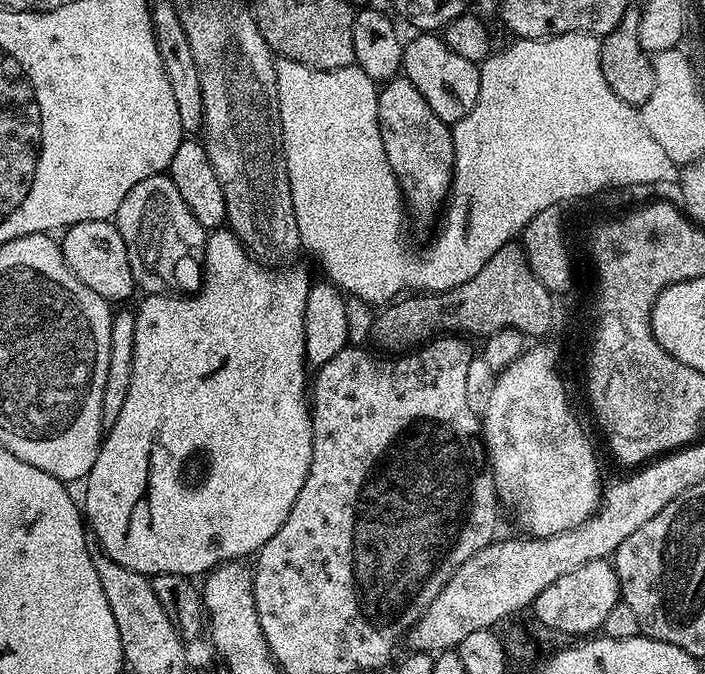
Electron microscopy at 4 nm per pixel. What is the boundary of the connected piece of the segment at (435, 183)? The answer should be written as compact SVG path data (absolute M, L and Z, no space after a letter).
M403 74L393 76L379 89L378 122L382 146L386 146L386 158L390 158L390 168L400 184L407 211L422 223L430 223L435 216L437 219L452 191L456 151L451 127L430 110L426 98L418 94L418 86Z

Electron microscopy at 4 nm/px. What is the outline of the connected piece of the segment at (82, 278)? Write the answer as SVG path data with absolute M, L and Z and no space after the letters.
M87 220L71 224L63 229L61 236L64 237L59 237L58 243L66 266L78 278L78 282L82 282L82 286L90 286L94 294L109 302L128 300L132 292L137 291L126 242L122 242L122 234L112 220Z

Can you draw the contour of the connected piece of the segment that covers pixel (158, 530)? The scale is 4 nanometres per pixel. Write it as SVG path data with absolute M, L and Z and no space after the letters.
M221 226L209 231L204 241L204 279L199 292L191 298L181 298L176 294L148 294L143 297L145 300L140 308L135 309L134 374L130 374L130 391L126 393L118 422L107 429L98 458L83 485L84 500L82 496L82 512L95 543L97 540L103 552L118 562L118 566L126 566L126 570L149 578L158 574L200 578L219 564L240 562L259 552L263 544L278 534L282 522L286 522L298 498L298 490L302 490L302 482L306 482L312 461L310 372L308 376L304 358L304 319L306 298L314 283L306 269L288 267L292 266L279 270L265 266L231 230Z

